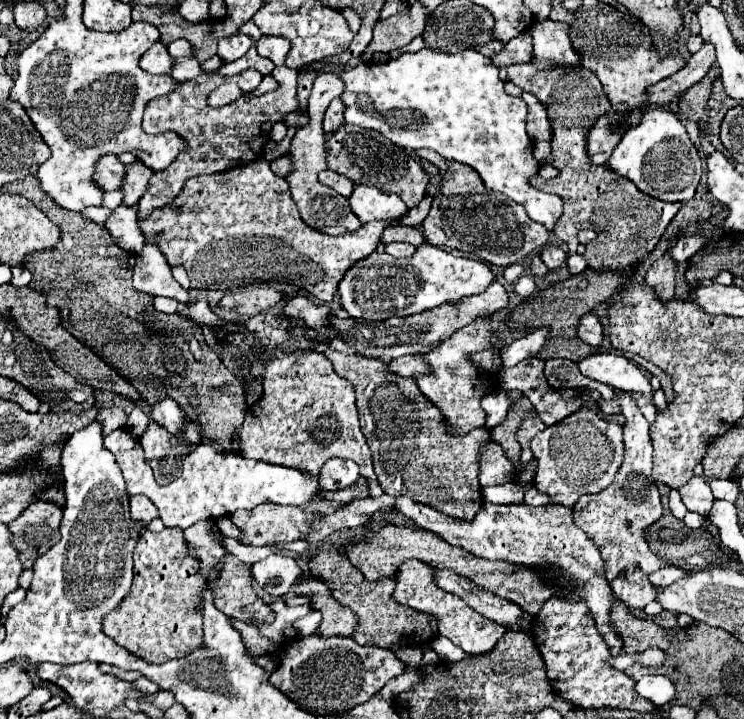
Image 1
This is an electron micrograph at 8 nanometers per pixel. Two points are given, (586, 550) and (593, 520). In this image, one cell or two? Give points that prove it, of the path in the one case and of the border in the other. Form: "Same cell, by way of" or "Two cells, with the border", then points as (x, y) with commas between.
Two cells, with the border (572, 508), (572, 519), (575, 526), (582, 529), (598, 546), (603, 564), (605, 564), (606, 579), (617, 596)

